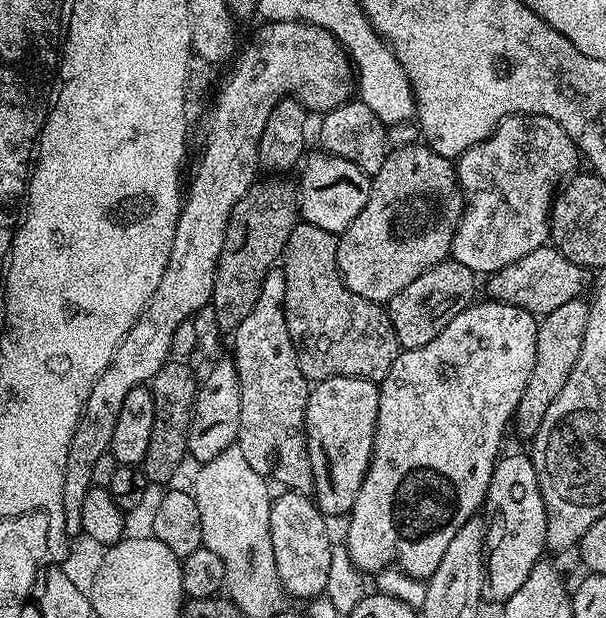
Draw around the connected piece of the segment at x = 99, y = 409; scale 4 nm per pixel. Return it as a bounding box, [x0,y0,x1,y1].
[62,21,356,535]

